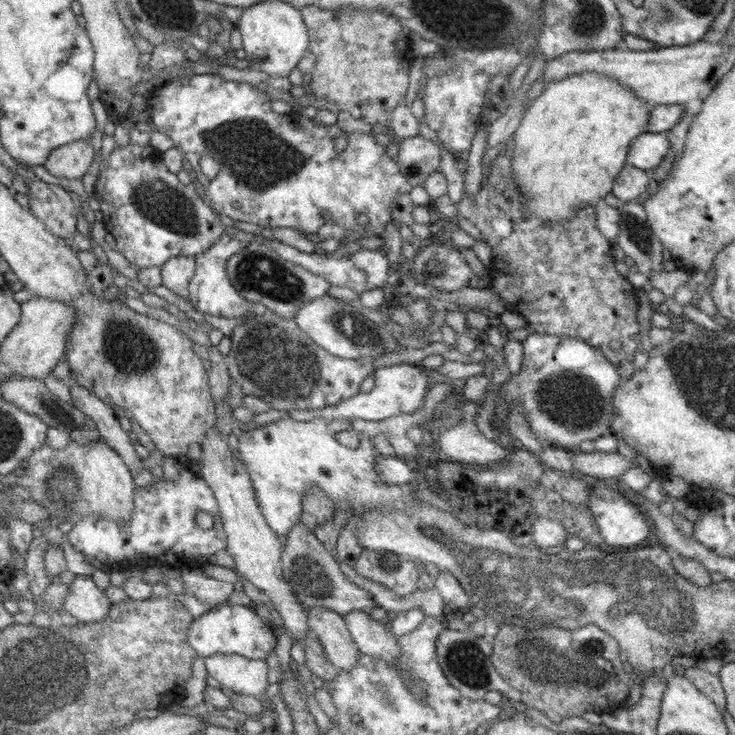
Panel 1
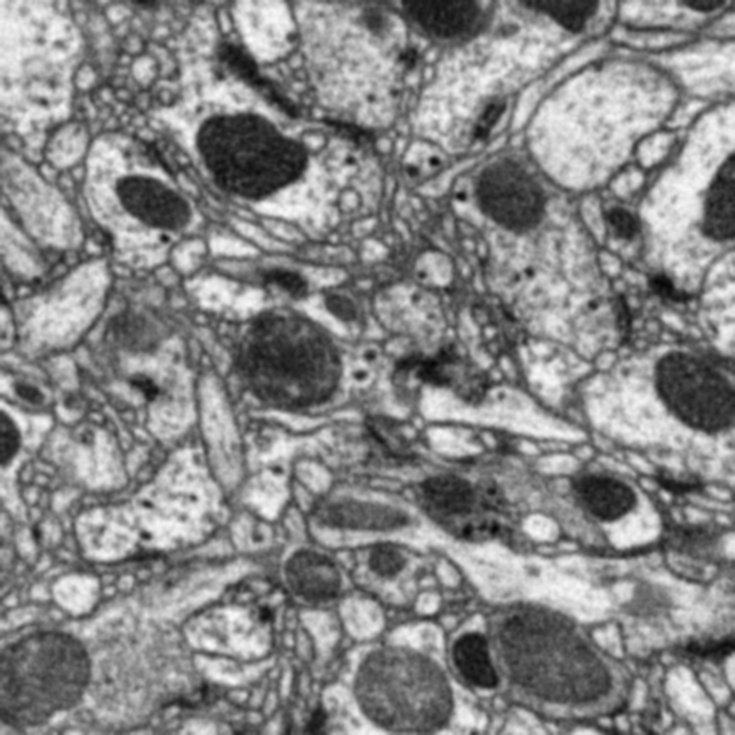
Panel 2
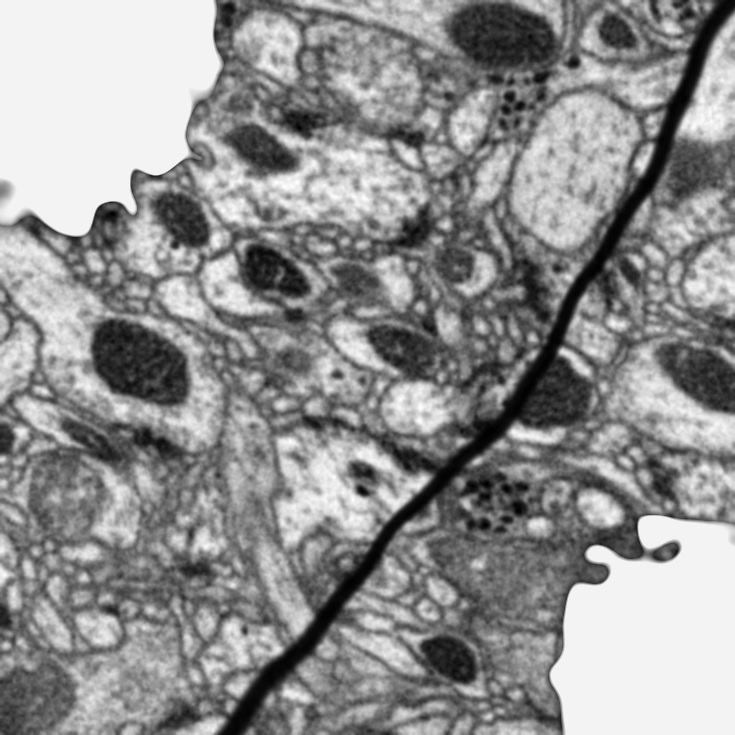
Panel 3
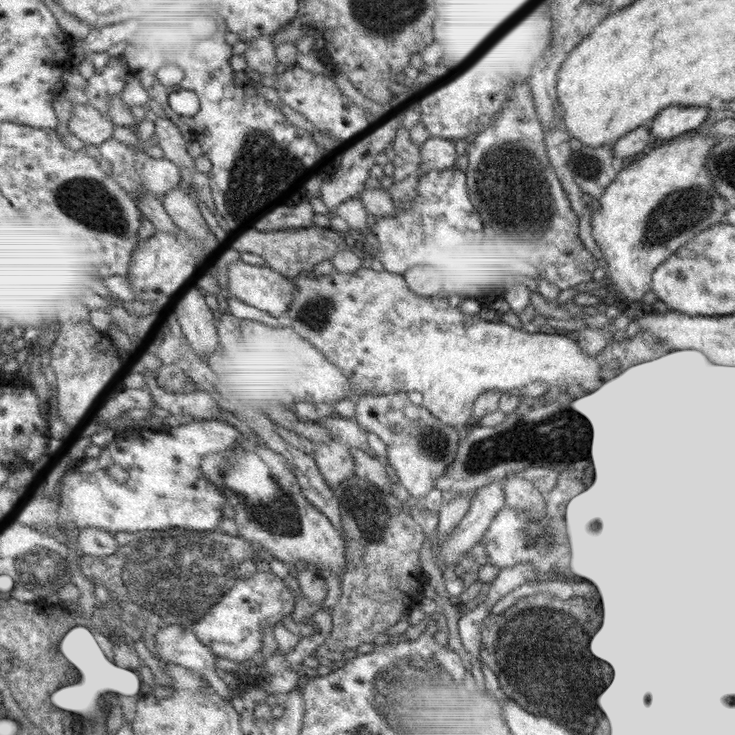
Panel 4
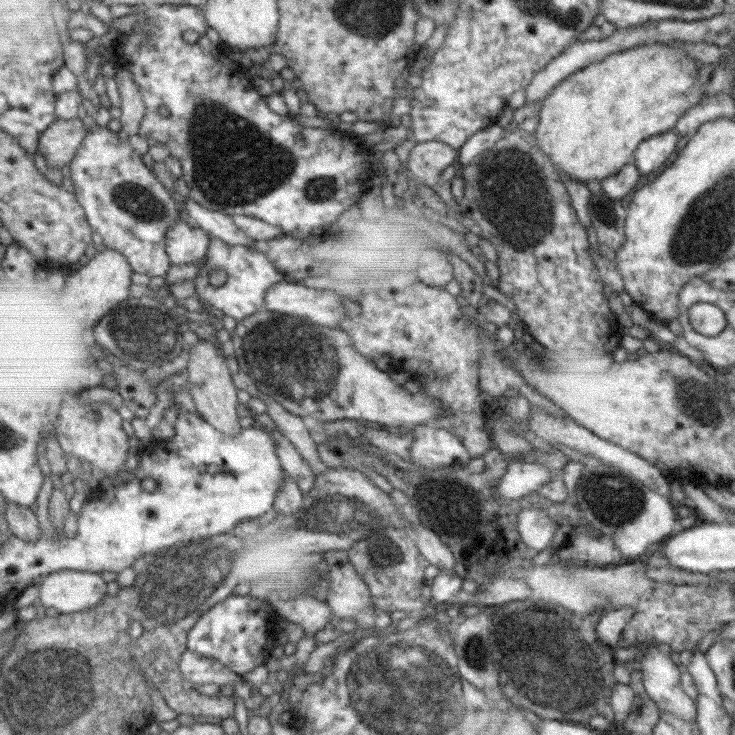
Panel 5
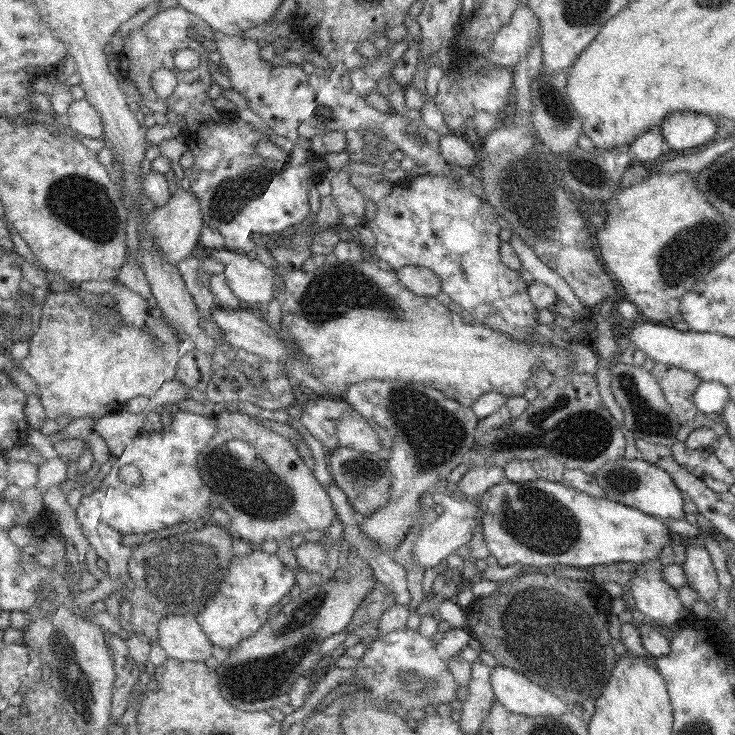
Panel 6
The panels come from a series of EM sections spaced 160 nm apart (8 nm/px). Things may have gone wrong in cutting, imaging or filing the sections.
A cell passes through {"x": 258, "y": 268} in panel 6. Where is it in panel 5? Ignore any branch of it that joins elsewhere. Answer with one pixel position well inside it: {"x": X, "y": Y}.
{"x": 325, "y": 307}

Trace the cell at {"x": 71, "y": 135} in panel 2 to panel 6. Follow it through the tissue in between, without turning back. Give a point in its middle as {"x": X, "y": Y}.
{"x": 82, "y": 118}

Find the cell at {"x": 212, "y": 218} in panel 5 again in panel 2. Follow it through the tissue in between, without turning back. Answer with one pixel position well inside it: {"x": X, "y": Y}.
{"x": 250, "y": 231}

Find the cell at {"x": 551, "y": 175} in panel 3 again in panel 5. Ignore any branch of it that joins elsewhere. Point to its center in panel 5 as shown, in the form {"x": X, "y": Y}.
{"x": 592, "y": 123}

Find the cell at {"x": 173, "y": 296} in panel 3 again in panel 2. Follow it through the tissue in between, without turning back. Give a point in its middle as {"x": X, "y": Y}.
{"x": 188, "y": 257}

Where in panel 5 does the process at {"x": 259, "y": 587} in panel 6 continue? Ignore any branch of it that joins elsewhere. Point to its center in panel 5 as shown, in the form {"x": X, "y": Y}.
{"x": 243, "y": 633}

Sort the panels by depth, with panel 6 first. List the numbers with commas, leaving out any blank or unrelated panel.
6, 4, 5, 2, 1, 3

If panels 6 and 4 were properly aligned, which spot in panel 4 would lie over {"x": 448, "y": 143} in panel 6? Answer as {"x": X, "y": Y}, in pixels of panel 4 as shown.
{"x": 440, "y": 145}

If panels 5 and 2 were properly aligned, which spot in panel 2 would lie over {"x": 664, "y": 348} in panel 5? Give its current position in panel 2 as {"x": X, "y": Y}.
{"x": 667, "y": 337}

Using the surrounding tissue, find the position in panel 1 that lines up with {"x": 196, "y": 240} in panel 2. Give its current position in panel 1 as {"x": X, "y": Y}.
{"x": 194, "y": 239}

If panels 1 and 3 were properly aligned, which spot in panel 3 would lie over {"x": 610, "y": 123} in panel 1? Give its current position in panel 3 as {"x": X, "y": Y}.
{"x": 621, "y": 126}

